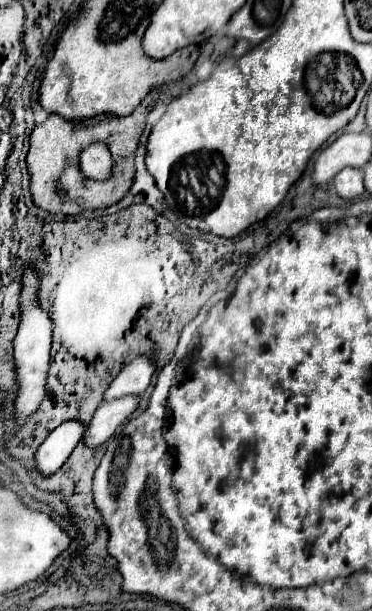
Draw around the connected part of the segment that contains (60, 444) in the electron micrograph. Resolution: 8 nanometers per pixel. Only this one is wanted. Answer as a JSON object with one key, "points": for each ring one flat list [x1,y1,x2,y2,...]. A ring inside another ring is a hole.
{"points":[[67,421,59,425,59,429,53,429,35,455,37,471,43,477,49,477,57,469,61,469,61,465,67,461,75,445,81,441,83,431,85,425,81,425,79,421]]}

